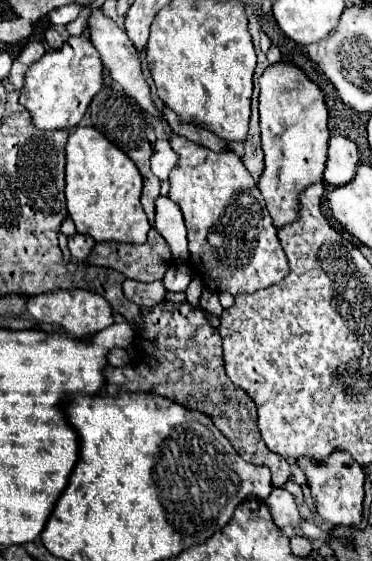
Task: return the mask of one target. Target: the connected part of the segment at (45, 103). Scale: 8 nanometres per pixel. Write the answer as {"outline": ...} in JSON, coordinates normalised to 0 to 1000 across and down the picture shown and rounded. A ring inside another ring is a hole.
{"outline":[[[239,57],[191,64],[175,78],[164,89],[121,93],[67,128],[51,185],[83,203],[89,225],[105,232],[196,232],[277,153],[277,114],[239,71]]]}

